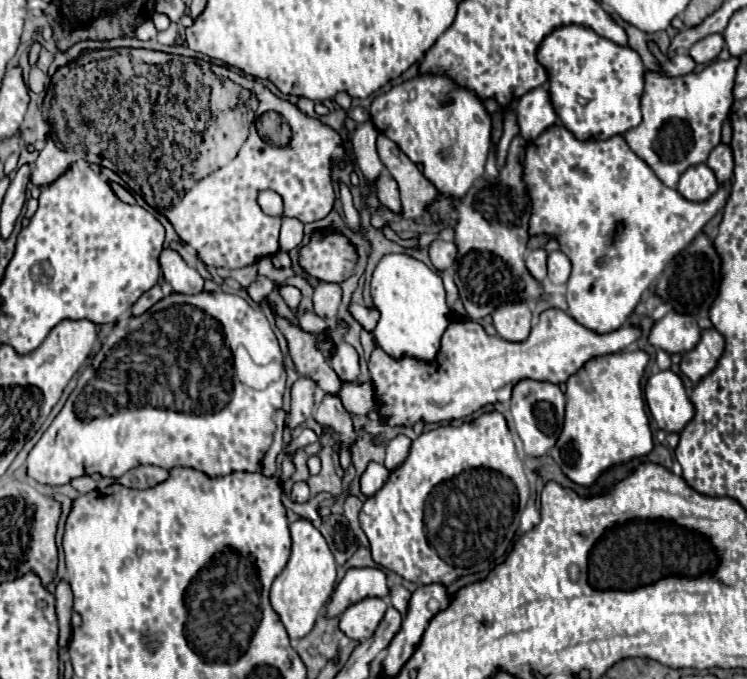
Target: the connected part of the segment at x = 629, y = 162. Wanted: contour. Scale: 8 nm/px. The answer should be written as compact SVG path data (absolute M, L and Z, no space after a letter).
M554 125L554 127L548 127L542 135L538 135L538 139L530 141L526 145L526 155L524 155L524 183L526 183L526 189L528 189L528 197L530 197L530 205L532 205L532 213L530 213L530 237L534 235L552 235L558 245L560 245L560 251L570 259L572 263L572 275L568 279L568 293L566 293L566 299L568 299L568 313L584 327L596 331L596 333L608 333L608 331L614 331L618 327L622 327L628 317L632 315L634 307L638 305L642 293L654 283L654 279L662 273L664 265L674 257L678 255L678 251L682 251L682 247L686 247L700 231L702 227L714 217L714 213L718 209L724 207L726 199L728 199L728 191L730 191L730 185L722 185L708 201L702 201L702 203L694 203L694 201L686 201L676 189L670 189L666 187L656 175L654 171L628 147L628 143L624 141L622 135L614 135L610 139L588 139L588 141L580 141L576 139L564 125Z

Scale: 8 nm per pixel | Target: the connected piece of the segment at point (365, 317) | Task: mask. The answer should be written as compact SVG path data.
M352 303L350 305L350 311L352 315L358 319L358 323L366 329L366 331L374 331L376 323L378 323L378 309L376 307L364 307L364 305L358 305L358 303Z

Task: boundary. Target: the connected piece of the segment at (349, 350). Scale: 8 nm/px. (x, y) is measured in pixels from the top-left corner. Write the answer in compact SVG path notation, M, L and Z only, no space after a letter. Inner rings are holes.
M346 341L336 345L336 351L330 359L332 369L336 371L336 375L344 381L344 383L352 383L358 379L360 367L358 367L358 353L352 345L348 345Z

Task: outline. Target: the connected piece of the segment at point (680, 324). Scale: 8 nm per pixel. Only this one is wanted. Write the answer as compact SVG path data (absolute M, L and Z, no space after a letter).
M670 311L660 321L654 323L648 341L664 349L666 353L686 353L696 347L700 339L700 327L692 315L678 315Z

